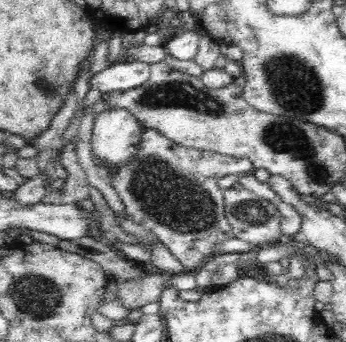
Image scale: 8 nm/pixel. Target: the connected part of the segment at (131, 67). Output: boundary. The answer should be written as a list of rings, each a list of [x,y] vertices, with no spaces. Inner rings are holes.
[[[141,61],[115,63],[95,73],[90,79],[90,88],[101,93],[119,92],[139,88],[149,80],[150,64]]]

